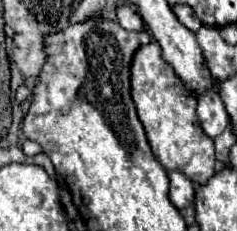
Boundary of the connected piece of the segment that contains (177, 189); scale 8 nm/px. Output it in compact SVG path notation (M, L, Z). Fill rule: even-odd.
M169 171L169 181L171 181L171 189L169 189L171 203L177 209L183 209L183 207L191 205L193 203L193 195L195 195L193 183L179 171Z

